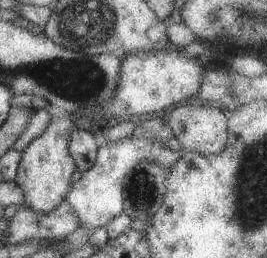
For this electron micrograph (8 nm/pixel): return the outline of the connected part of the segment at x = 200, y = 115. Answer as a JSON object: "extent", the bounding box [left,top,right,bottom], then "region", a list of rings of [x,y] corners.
{"extent":[167,101,228,155],"region":[[[190,101],[187,105],[177,105],[167,113],[167,119],[184,152],[216,155],[225,148],[228,118],[220,108]]]}

